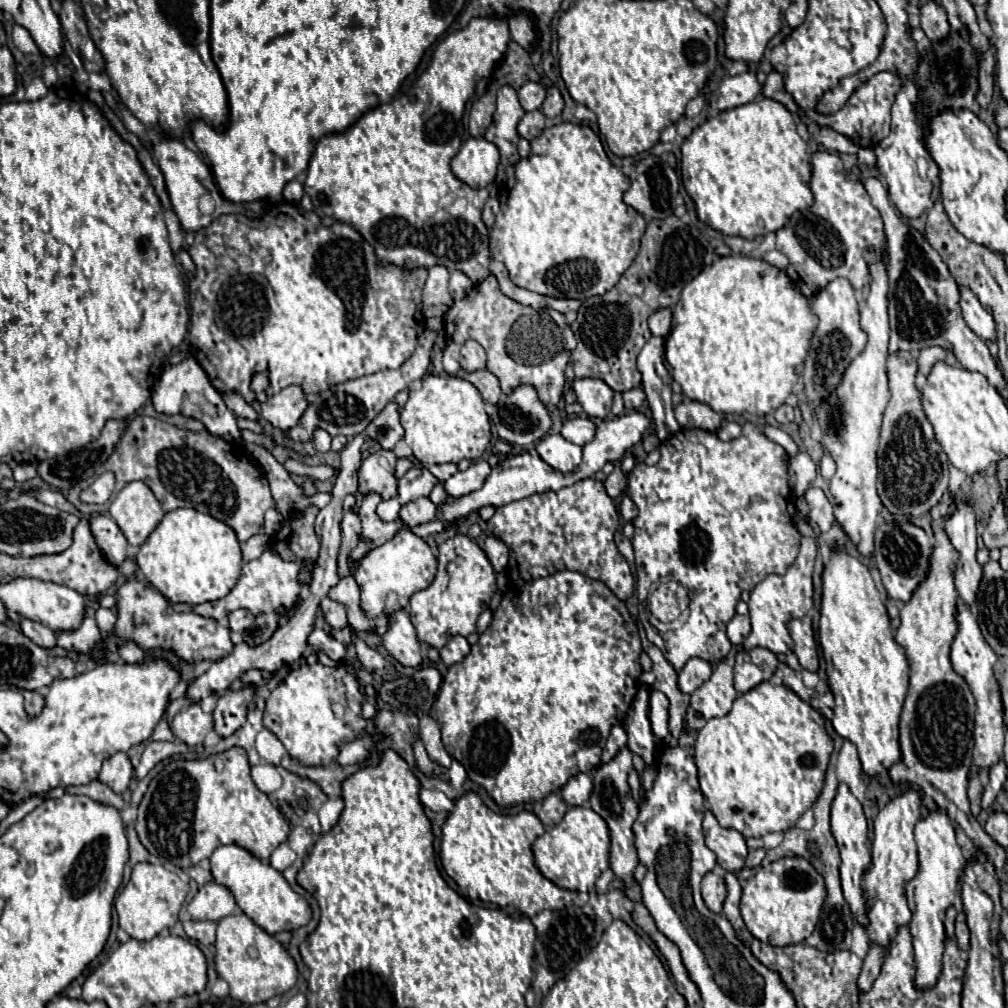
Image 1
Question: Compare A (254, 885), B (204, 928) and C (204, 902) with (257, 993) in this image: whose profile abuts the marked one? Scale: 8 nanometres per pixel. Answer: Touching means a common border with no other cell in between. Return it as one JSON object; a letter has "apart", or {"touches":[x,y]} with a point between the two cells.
{"A":{"touches":[255,923]},"B":{"touches":[215,933]},"C":{"touches":[226,916]}}

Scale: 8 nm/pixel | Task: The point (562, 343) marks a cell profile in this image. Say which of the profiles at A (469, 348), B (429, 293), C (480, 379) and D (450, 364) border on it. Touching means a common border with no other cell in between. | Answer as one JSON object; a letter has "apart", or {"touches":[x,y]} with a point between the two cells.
{"A":{"touches":[481,346]},"B":{"touches":[449,308]},"C":{"touches":[497,378]},"D":{"touches":[455,342]}}

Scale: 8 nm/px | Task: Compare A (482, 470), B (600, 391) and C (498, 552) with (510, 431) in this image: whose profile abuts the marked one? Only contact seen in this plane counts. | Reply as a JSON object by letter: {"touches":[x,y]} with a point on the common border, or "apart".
{"A":"apart","B":"apart","C":"apart"}

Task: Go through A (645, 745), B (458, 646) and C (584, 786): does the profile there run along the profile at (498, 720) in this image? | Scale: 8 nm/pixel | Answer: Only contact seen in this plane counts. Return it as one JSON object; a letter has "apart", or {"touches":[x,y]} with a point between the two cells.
{"A":{"touches":[631,704]},"B":{"touches":[461,659]},"C":{"touches":[572,776]}}

